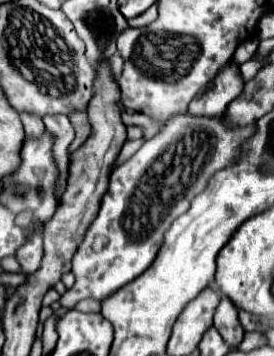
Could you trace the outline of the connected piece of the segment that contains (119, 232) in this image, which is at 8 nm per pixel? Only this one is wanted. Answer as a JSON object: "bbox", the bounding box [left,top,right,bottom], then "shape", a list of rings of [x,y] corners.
{"bbox":[62,113,254,309],"shape":[[[186,113],[166,121],[156,137],[148,139],[126,163],[112,171],[98,217],[74,255],[72,273],[76,283],[62,295],[62,305],[72,309],[86,297],[102,303],[146,271],[172,221],[190,207],[190,201],[222,165],[234,161],[238,145],[250,133],[254,133],[254,125],[248,129],[226,129],[222,119],[206,121],[206,117],[200,119]]]}

